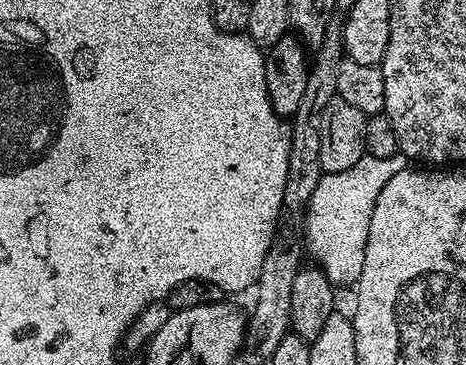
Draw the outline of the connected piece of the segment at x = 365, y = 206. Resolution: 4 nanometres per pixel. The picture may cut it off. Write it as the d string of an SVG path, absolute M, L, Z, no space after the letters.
M396 154L390 156L389 158L373 158L372 156L363 155L357 166L349 166L347 172L329 172L323 175L319 180L319 185L317 190L313 190L313 198L307 204L307 210L305 213L305 219L307 219L307 240L305 236L305 242L307 245L308 255L313 256L314 263L317 263L324 271L327 271L328 276L331 280L331 283L336 287L342 288L343 285L352 287L358 283L358 280L361 276L361 270L364 269L364 260L365 260L365 248L368 245L368 236L369 236L369 222L373 218L373 206L377 206L377 194L381 194L381 190L385 190L385 182L389 182L389 178L393 178L393 174L397 174L402 170L402 168L408 167L409 161L406 156L402 154Z

